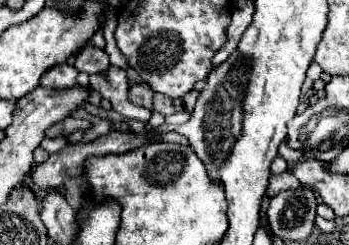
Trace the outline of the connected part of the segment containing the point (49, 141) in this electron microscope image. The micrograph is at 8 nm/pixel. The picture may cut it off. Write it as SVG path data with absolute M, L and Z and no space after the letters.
M60 136L57 138L45 137L40 144L40 146L49 154L56 153L67 145L69 145L69 143L67 143L66 136Z

